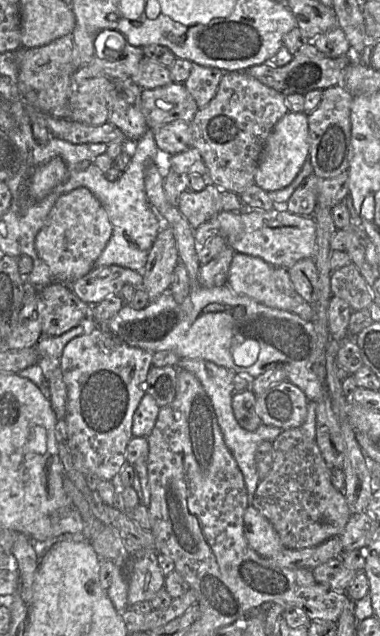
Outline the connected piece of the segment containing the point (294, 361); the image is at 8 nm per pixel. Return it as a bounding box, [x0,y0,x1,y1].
[101,163,324,401]

